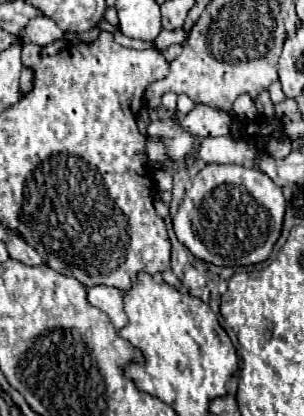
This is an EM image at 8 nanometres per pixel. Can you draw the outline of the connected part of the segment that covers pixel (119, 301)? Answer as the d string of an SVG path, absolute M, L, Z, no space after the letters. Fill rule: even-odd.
M91 287L89 289L89 303L101 311L105 311L115 329L123 329L127 323L127 315L123 306L123 291L115 287Z

